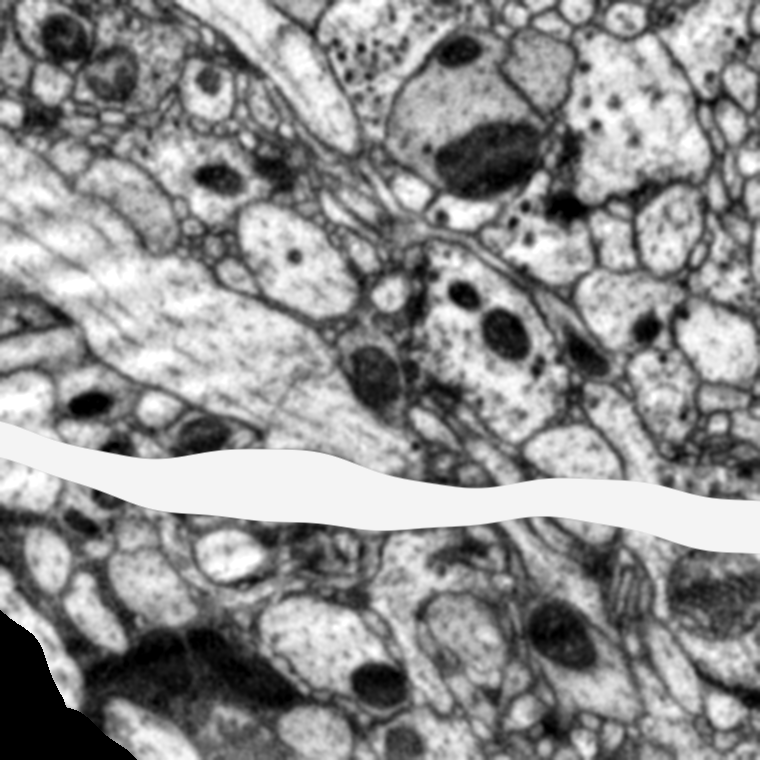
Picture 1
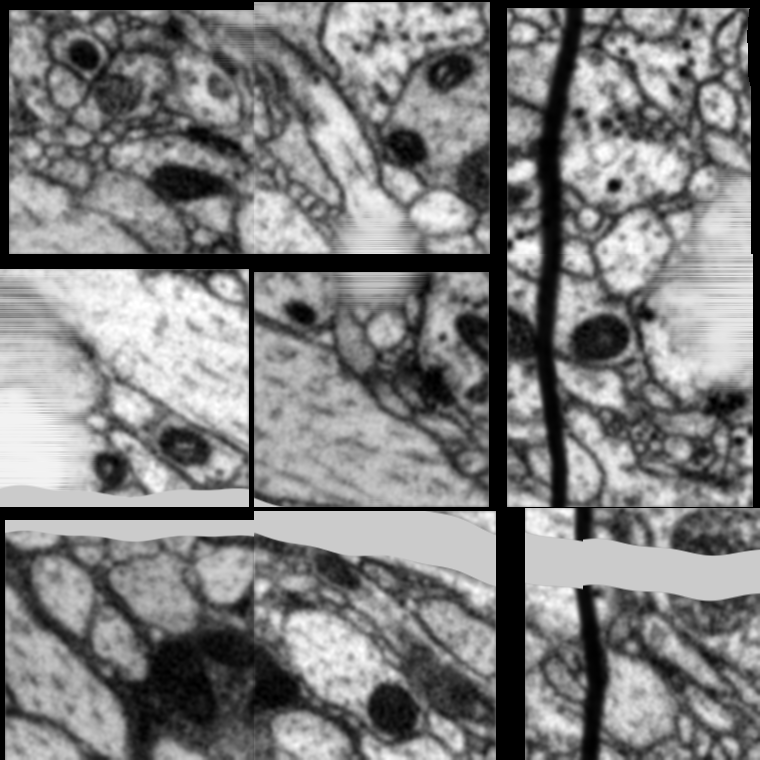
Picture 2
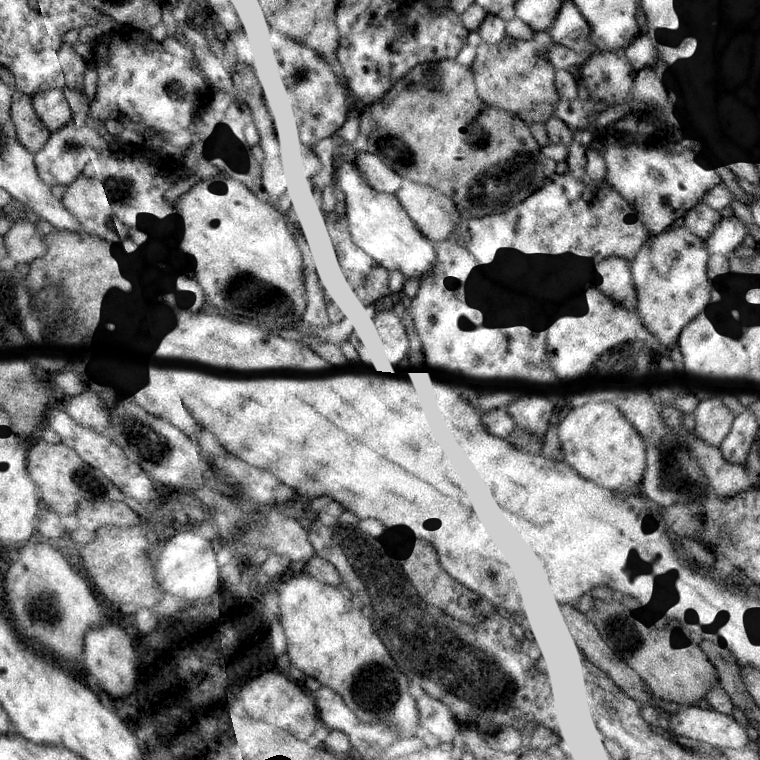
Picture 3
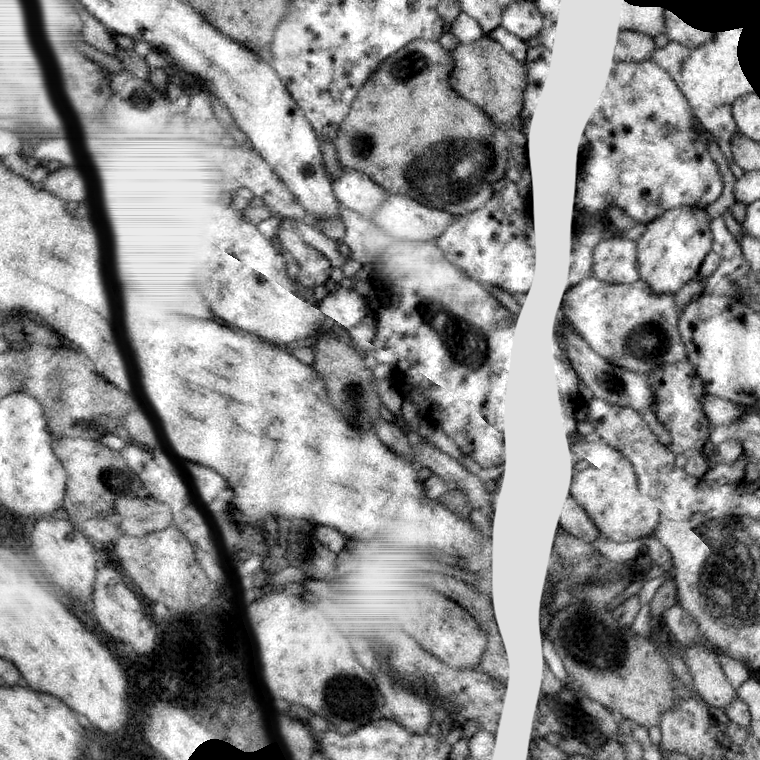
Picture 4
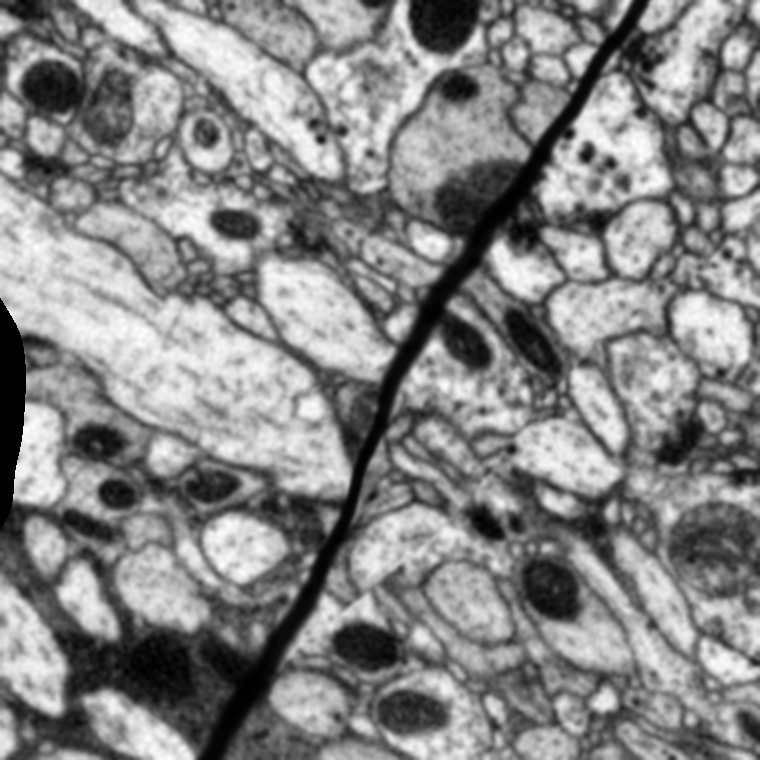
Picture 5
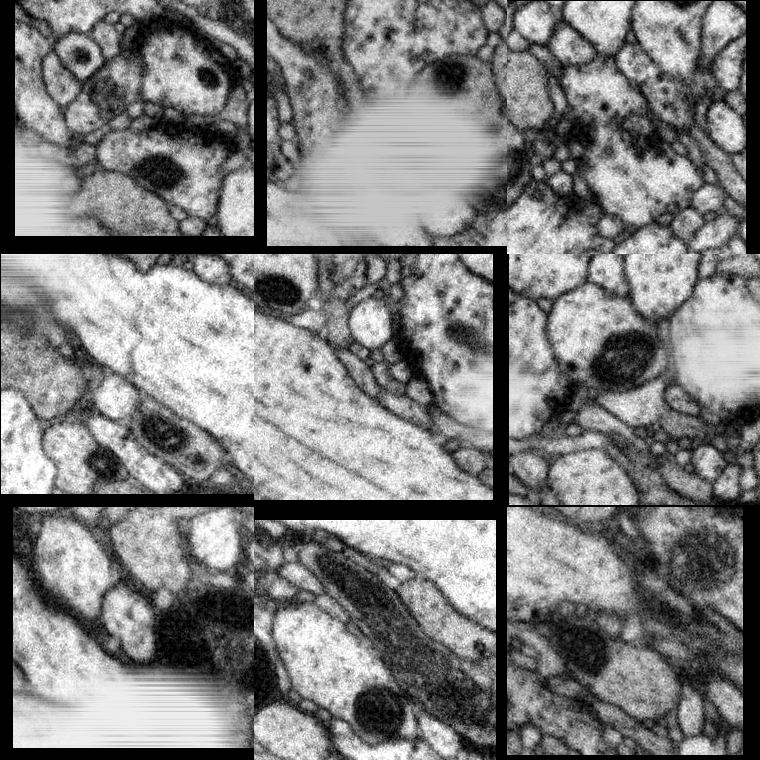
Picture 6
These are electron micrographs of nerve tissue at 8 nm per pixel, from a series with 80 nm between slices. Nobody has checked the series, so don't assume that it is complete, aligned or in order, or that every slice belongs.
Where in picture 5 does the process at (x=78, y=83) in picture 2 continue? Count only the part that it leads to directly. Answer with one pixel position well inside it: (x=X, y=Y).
(x=45, y=137)

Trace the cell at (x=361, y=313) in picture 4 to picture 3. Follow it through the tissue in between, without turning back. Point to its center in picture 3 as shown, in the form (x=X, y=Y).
(x=388, y=338)

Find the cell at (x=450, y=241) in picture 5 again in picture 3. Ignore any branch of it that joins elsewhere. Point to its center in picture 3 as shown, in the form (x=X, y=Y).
(x=379, y=176)

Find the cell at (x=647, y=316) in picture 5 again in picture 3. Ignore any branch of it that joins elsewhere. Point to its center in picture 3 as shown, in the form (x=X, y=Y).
(x=604, y=353)

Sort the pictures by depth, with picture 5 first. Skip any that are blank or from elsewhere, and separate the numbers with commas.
5, 1, 4, 2, 6, 3

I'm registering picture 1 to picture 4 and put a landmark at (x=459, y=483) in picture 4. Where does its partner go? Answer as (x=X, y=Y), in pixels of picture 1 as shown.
(x=486, y=454)

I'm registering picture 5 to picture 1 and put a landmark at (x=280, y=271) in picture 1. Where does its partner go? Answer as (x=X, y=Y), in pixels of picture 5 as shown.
(x=288, y=307)

